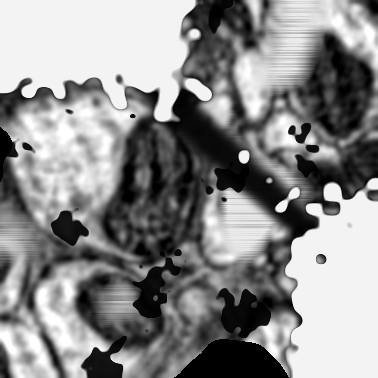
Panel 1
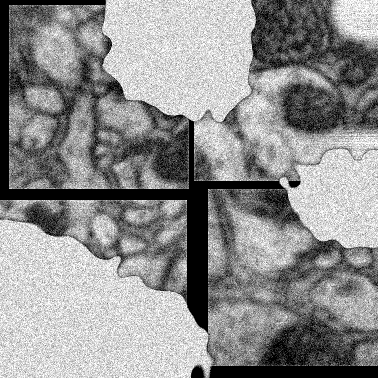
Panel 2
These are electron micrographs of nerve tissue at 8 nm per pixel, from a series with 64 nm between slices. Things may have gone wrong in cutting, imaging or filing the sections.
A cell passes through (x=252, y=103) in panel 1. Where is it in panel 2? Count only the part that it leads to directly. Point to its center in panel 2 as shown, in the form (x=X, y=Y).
(x=55, y=50)

